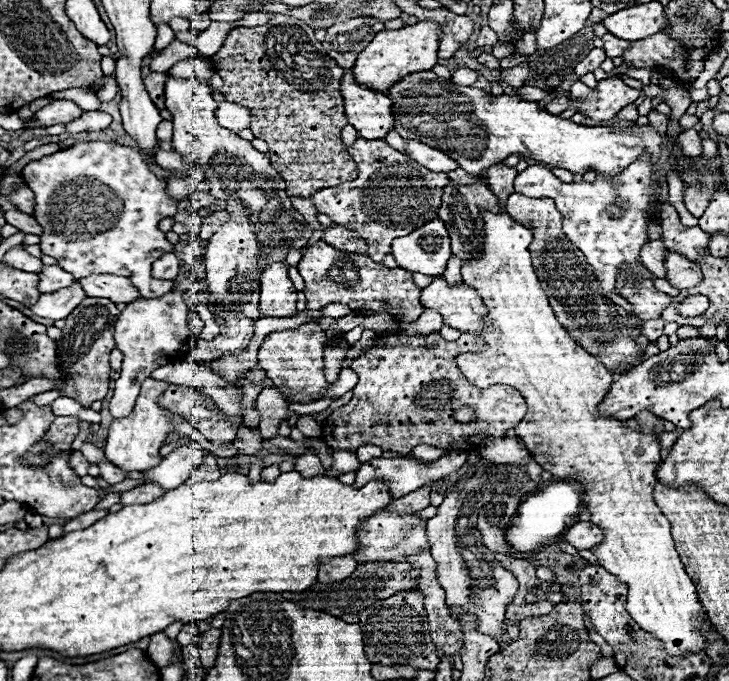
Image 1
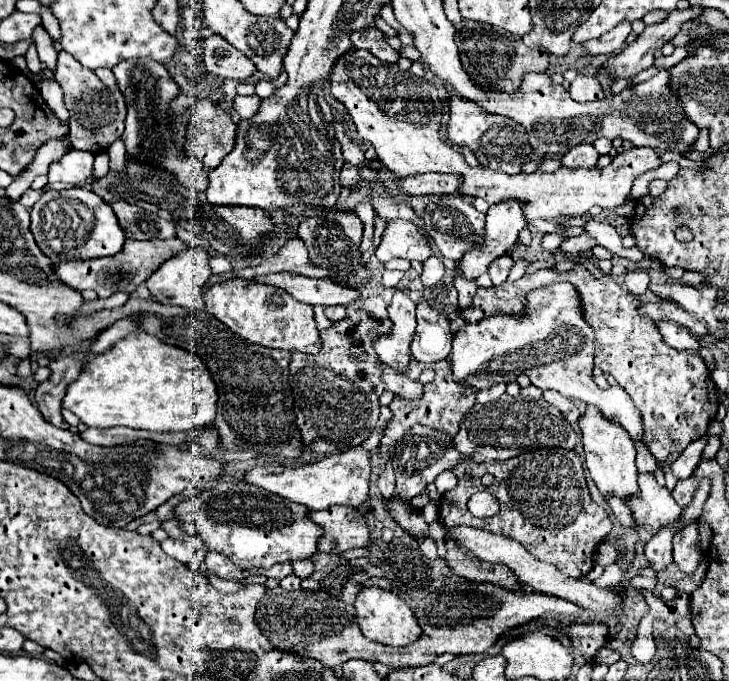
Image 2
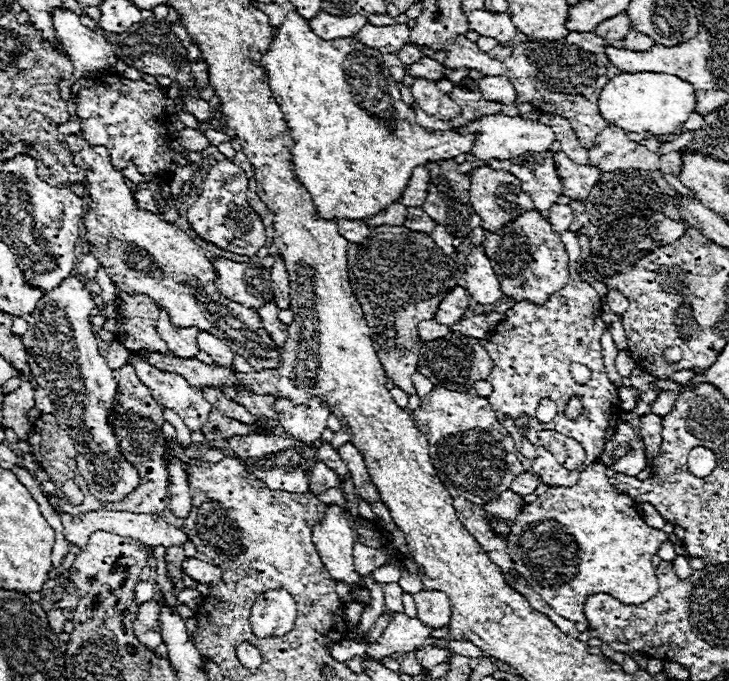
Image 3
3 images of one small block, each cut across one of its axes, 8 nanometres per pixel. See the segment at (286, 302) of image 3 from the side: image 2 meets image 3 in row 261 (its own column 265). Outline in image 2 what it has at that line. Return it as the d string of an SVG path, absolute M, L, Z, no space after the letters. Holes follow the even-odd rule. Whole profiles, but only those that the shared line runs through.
M276 272L254 278L262 284L272 284L276 288L286 290L292 298L312 304L312 306L348 306L350 302L360 298L358 288L340 286L332 280L320 280L320 278L306 278L292 272Z

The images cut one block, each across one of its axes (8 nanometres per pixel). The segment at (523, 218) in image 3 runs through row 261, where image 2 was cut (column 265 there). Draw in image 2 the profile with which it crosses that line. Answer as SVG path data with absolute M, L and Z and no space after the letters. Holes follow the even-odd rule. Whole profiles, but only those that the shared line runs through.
M224 480L174 506L176 520L184 532L198 534L208 550L220 552L242 570L270 568L278 562L304 560L316 554L316 540L322 536L322 528L306 518L306 512L304 506L284 504L276 494L244 480Z

